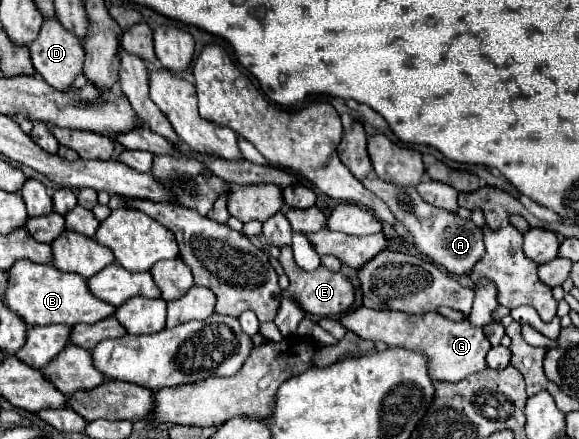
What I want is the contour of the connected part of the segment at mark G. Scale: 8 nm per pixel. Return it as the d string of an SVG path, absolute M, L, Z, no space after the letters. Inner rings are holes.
M358 308L340 322L356 332L360 338L366 340L382 340L388 346L402 346L410 350L424 350L430 362L430 376L440 382L460 382L470 374L482 372L486 364L486 354L492 348L488 342L484 330L480 326L470 324L468 320L464 322L454 322L444 318L438 312L426 312L426 314L406 314L398 310L372 310L372 308Z

